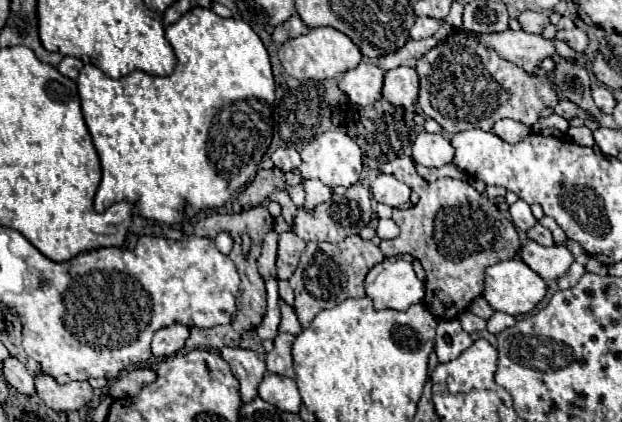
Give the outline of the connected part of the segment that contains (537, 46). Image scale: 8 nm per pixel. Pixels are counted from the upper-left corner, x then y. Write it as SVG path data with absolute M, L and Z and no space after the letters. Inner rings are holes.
M504 30L496 34L474 34L478 42L494 48L500 58L510 60L524 68L526 72L534 72L542 58L550 58L556 54L552 40L542 38L540 34L526 34L524 30Z

